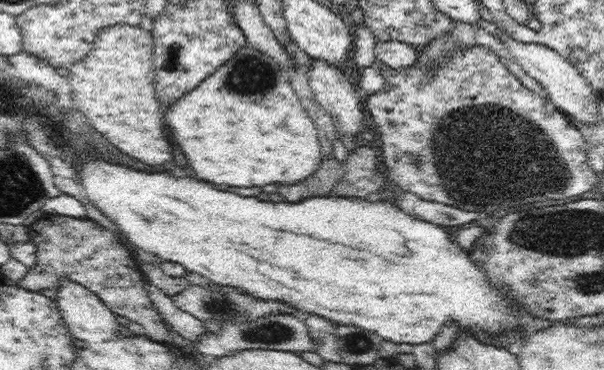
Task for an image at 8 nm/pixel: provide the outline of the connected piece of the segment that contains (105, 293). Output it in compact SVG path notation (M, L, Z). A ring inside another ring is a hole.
M45 213L28 231L30 241L37 246L37 261L18 281L20 287L32 292L56 291L70 280L70 283L76 283L98 295L115 315L125 316L129 322L141 324L145 335L154 342L172 345L170 327L160 316L144 287L138 259L114 232L89 218L82 220Z

